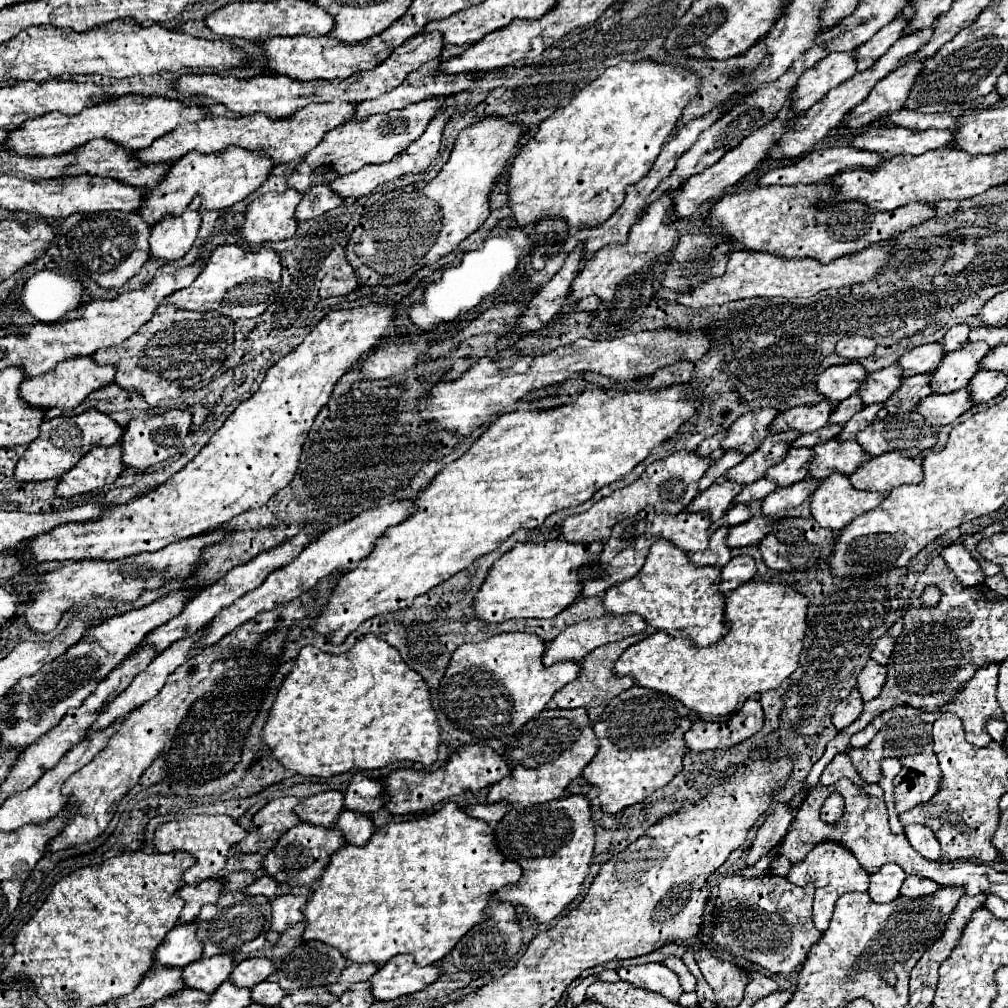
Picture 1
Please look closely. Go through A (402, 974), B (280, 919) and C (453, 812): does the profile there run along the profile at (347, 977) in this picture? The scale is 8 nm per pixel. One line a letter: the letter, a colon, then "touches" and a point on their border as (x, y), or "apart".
A: touches (373, 973)
B: apart
C: touches (364, 962)

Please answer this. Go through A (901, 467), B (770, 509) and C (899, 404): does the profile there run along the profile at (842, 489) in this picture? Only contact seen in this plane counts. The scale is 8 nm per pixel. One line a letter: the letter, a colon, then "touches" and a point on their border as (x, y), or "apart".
A: touches (863, 489)
B: touches (815, 489)
C: apart

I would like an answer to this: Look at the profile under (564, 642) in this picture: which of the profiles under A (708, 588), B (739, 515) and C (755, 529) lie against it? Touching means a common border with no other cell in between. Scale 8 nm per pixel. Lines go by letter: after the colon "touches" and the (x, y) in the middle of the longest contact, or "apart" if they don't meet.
A: touches (631, 613)
B: apart
C: apart

